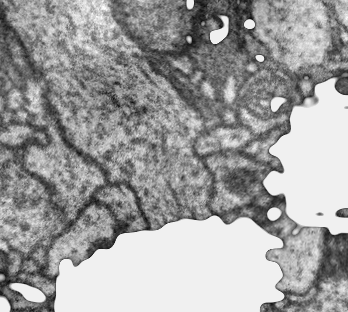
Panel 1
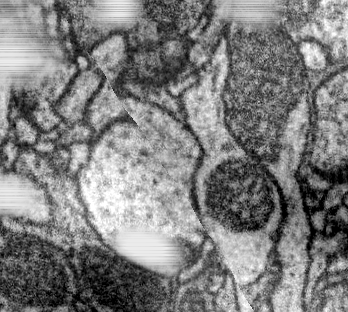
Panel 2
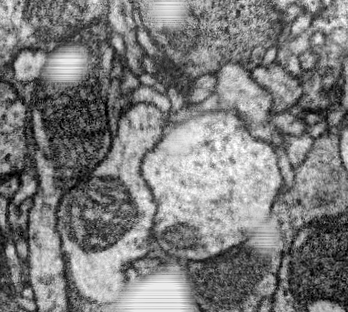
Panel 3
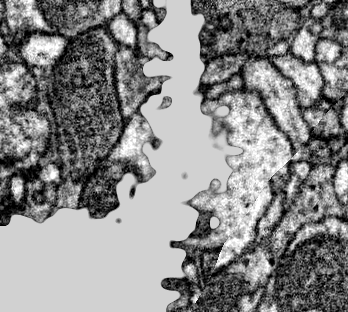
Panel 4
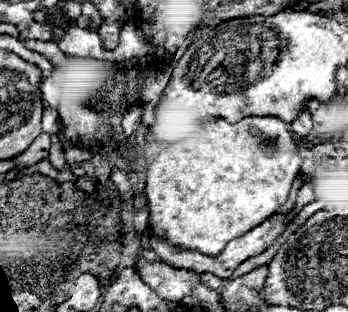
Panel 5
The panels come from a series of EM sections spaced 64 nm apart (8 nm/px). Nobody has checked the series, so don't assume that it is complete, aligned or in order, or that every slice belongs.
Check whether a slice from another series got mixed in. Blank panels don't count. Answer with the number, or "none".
1

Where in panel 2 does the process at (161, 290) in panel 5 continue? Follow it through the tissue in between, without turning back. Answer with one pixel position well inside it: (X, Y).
(71, 108)

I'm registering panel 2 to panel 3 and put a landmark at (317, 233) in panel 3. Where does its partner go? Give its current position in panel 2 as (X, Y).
(39, 242)

